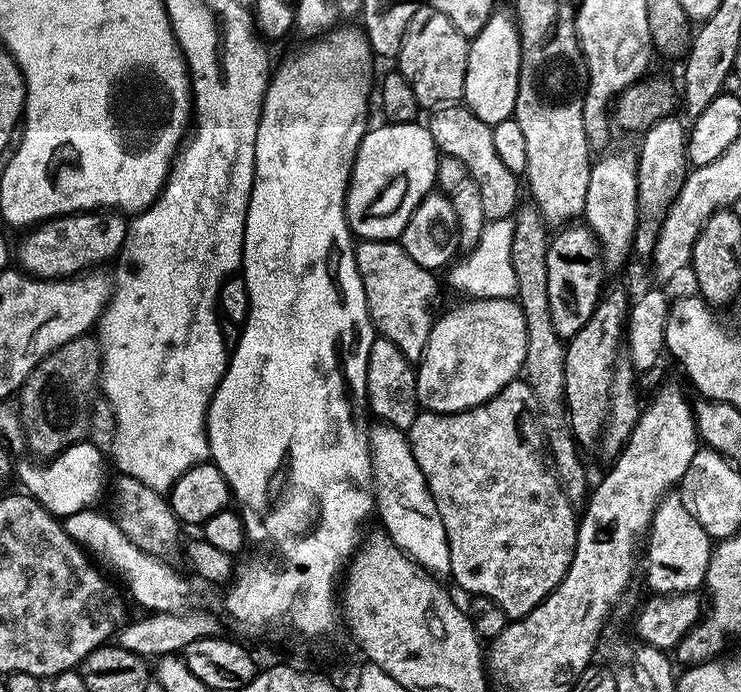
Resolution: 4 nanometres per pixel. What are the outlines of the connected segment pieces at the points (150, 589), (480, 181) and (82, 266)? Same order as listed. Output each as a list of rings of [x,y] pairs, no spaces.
[[[89,510],[65,519],[64,529],[70,534],[70,538],[74,538],[74,542],[79,544],[101,569],[107,570],[113,577],[121,576],[125,586],[132,591],[133,598],[145,608],[145,613],[187,613],[193,607],[191,586],[166,565],[169,563],[138,550],[138,546],[134,546],[134,542],[130,542],[130,538],[122,534],[120,525],[111,515],[103,516],[98,511]]]
[[[460,102],[437,107],[431,116],[432,121],[427,121],[426,127],[430,130],[436,147],[443,155],[458,158],[466,166],[468,179],[478,184],[479,193],[482,194],[483,209],[489,222],[515,217],[522,207],[520,200],[522,180],[521,177],[510,174],[510,169],[500,161],[494,146],[493,125],[482,122]]]
[[[97,210],[82,212],[75,216],[58,216],[54,220],[45,220],[39,226],[31,229],[28,236],[20,244],[20,249],[15,249],[14,256],[20,259],[19,267],[29,276],[37,280],[71,280],[78,276],[91,273],[99,264],[107,260],[115,261],[128,237],[129,221],[123,215],[112,210]]]

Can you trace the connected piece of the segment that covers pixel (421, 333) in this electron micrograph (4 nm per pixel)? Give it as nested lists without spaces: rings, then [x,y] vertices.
[[[366,240],[357,243],[356,261],[366,290],[372,327],[383,339],[394,342],[413,362],[423,360],[434,323],[432,311],[440,296],[437,273],[426,270],[406,254],[403,243],[391,240]]]

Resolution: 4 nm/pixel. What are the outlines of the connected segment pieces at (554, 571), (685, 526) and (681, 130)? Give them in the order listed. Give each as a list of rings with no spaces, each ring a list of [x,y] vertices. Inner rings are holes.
[[[515,382],[506,386],[488,404],[480,405],[468,412],[445,416],[442,413],[421,411],[407,433],[408,440],[412,444],[414,458],[417,459],[418,466],[422,468],[422,472],[429,482],[430,493],[434,496],[439,513],[442,514],[442,521],[445,522],[446,538],[450,550],[450,566],[452,567],[451,579],[456,579],[469,592],[469,597],[485,596],[498,602],[498,606],[502,606],[502,610],[506,610],[509,621],[523,619],[555,594],[560,583],[567,577],[576,548],[578,514],[575,514],[577,511],[574,509],[574,505],[566,498],[560,480],[550,463],[550,453],[544,430],[545,419],[532,387],[527,382]]]
[[[679,494],[667,495],[657,506],[654,514],[651,531],[646,537],[648,544],[648,584],[653,588],[657,597],[672,597],[686,595],[688,593],[699,593],[705,587],[710,570],[710,558],[714,541],[708,536],[706,530],[696,521],[686,503]]]
[[[671,116],[660,120],[643,133],[640,146],[638,145],[639,160],[637,162],[638,190],[640,191],[640,224],[636,228],[635,255],[652,258],[658,238],[663,228],[664,219],[672,209],[672,203],[678,198],[682,186],[688,181],[690,165],[688,162],[688,139],[686,127],[681,119]]]

